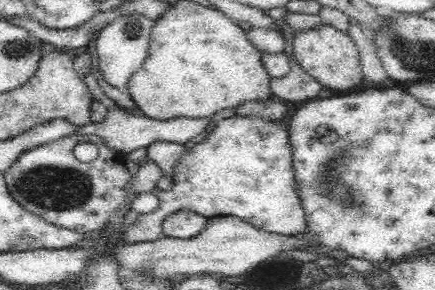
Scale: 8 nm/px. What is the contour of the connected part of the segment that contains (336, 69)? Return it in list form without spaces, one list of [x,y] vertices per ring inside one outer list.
[[[329,24],[313,31],[299,31],[293,37],[294,61],[325,90],[351,94],[364,80],[356,44],[349,36]]]

